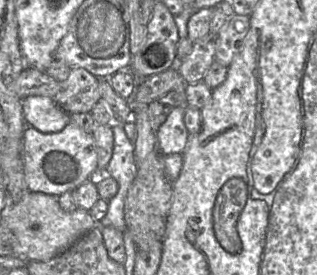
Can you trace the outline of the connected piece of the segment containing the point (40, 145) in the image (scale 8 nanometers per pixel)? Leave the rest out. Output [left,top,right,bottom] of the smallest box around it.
[23,122,97,197]

